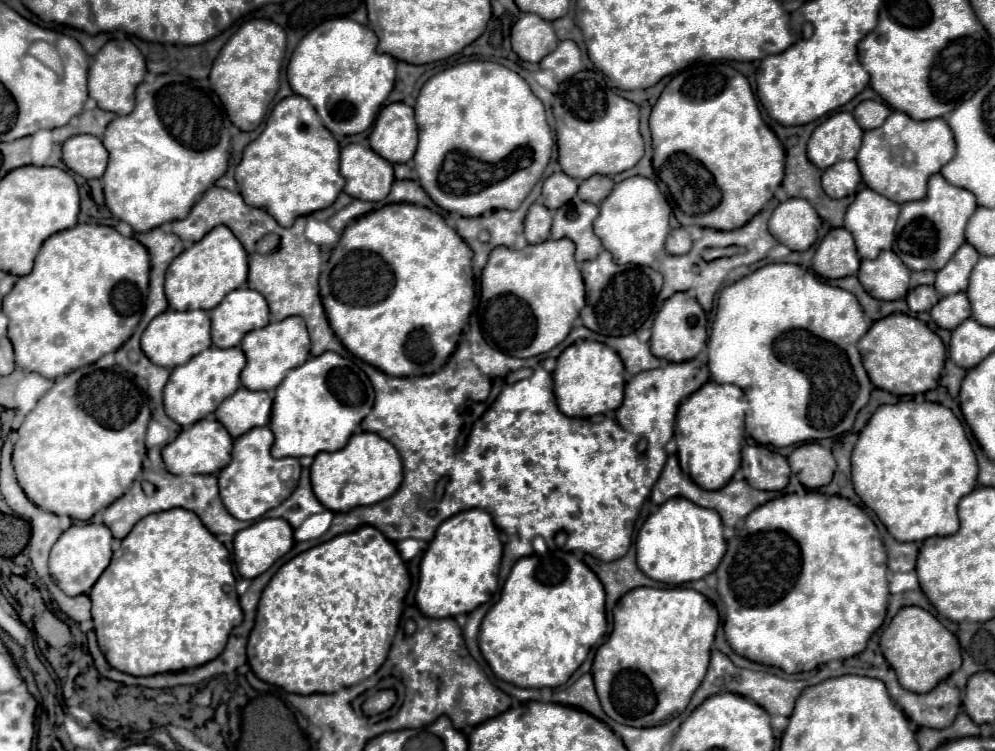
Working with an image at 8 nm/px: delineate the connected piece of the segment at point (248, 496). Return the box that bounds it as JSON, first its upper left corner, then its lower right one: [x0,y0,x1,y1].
[219,428,301,520]

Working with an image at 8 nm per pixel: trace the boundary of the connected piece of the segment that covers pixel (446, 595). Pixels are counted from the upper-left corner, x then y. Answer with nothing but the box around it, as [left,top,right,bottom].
[415,508,501,616]

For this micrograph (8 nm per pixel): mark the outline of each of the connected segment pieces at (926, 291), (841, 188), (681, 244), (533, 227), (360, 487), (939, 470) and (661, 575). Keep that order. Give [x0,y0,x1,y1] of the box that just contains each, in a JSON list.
[[905,286,939,312],[823,160,861,198],[665,228,693,256],[525,202,553,244],[311,432,403,512],[851,402,977,542],[635,498,727,584]]

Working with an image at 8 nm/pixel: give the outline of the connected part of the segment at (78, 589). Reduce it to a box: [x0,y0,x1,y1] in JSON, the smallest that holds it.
[49,524,113,596]

